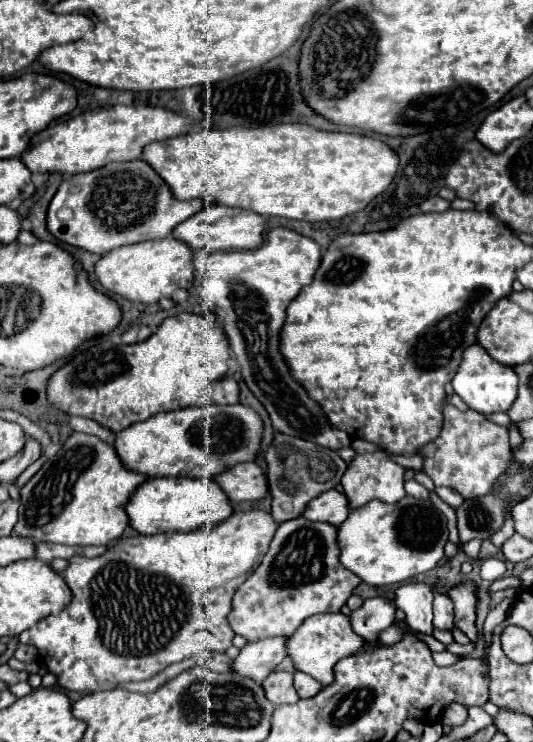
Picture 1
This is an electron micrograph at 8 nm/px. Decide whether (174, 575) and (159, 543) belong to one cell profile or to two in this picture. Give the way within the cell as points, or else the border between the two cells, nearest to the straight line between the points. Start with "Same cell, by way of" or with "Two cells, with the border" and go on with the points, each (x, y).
Same cell, by way of (170, 565), (163, 552)

